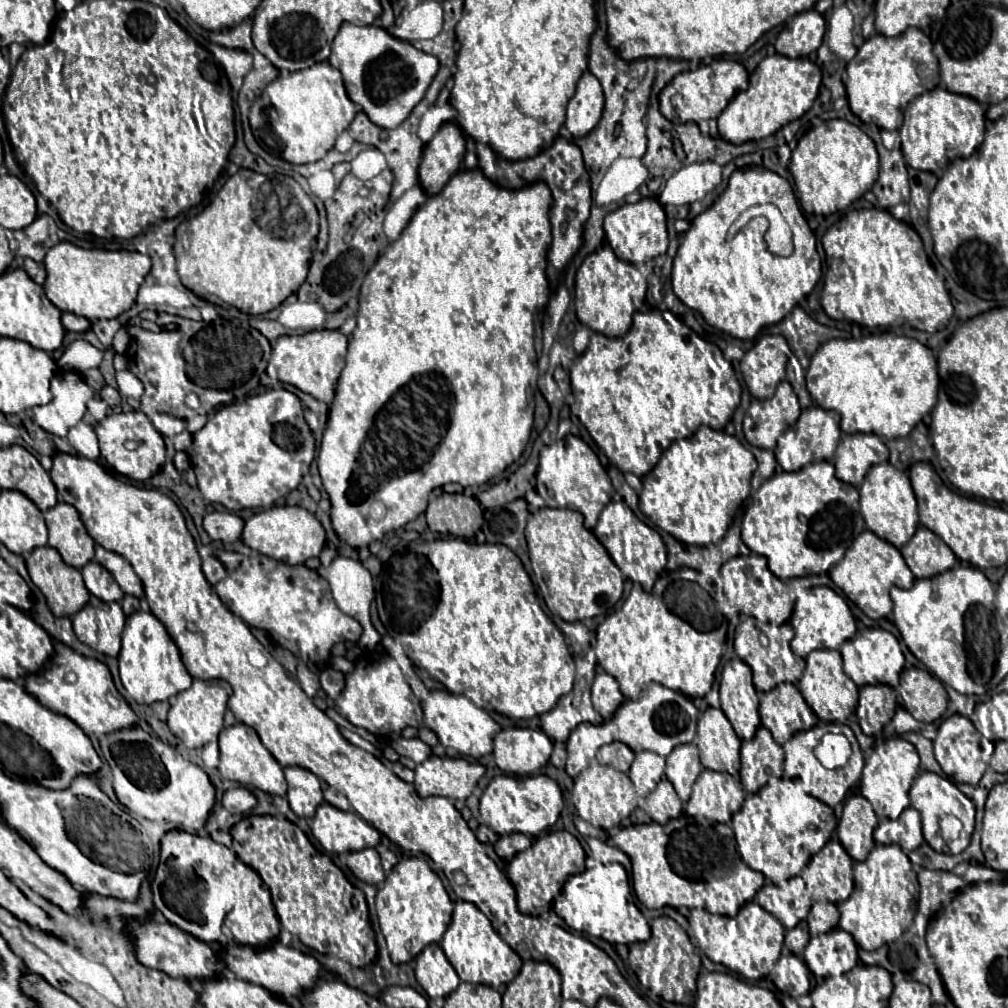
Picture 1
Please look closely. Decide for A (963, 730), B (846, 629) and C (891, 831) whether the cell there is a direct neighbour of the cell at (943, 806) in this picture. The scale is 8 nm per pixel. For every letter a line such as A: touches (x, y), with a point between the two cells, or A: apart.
A: touches (951, 780)
B: apart
C: touches (921, 822)

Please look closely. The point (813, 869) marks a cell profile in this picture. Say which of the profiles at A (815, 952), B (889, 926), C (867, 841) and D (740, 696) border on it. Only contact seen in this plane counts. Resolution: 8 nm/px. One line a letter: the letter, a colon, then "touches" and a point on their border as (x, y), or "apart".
A: apart
B: touches (853, 884)
C: touches (845, 850)
D: apart

